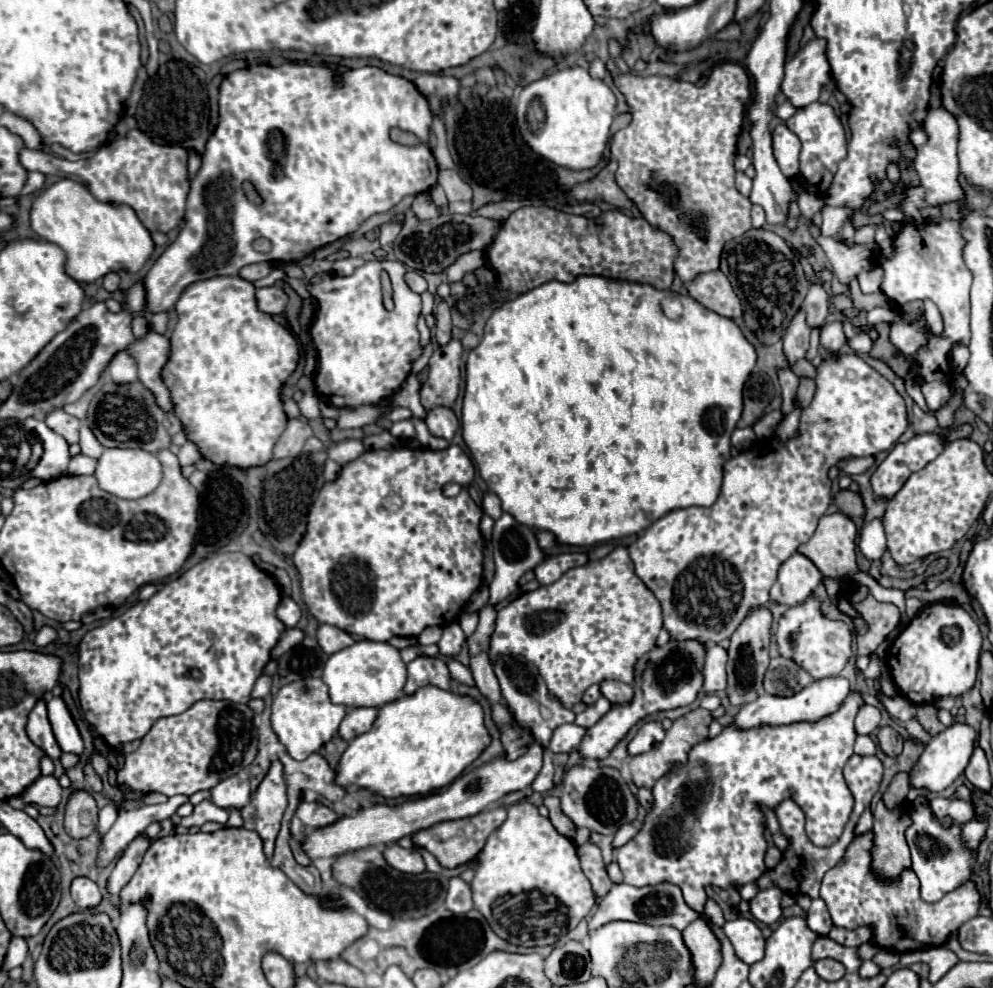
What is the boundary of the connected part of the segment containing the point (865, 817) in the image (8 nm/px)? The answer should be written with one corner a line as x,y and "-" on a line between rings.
866,809
866,811
862,813
856,829
854,829
854,837
860,837
860,835
868,833
870,829
872,829
872,813
870,813
870,809

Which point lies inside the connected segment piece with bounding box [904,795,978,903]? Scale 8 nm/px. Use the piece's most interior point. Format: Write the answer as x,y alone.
942,861

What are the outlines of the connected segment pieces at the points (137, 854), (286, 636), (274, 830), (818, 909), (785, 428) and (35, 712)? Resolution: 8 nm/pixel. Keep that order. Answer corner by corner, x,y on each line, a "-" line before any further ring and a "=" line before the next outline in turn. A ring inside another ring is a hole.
140,833
140,835
124,849
124,853
122,853
122,857
118,859
118,863
116,863
116,867
114,867
114,871
112,871
110,879
108,879
108,885
106,885
106,889
104,889
104,895
106,895
112,903
118,901
120,889
130,881
130,877
134,875
134,871
136,871
138,865
142,863
142,857
144,857
146,849
150,847
150,843
152,843
152,839
150,839
146,833
=
286,629
280,637
280,641
276,643
276,647
270,651
270,657
272,659
280,659
288,649
292,649
296,643
300,643
304,637
302,629
=
272,761
264,781
258,785
250,803
242,809
244,829
256,831
264,841
264,853
270,859
274,851
274,841
280,831
280,821
284,815
286,801
286,783
284,767
280,761
=
812,899
812,905
808,909
808,915
806,915
806,923
810,925
810,929
814,929
820,937
828,935
830,927
832,927
832,917
828,913
828,907
824,903
824,899
=
794,399
794,409
792,409
792,413
778,425
776,435
778,435
780,439
790,439
790,437
794,437
794,435
796,435
796,429
798,429
798,421
800,421
800,403
798,403
798,399
=
38,701
38,705
32,709
30,717
28,717
28,725
26,725
26,733
30,737
30,741
40,747
42,751
60,751
54,733
50,729
50,721
46,717
46,705
44,701

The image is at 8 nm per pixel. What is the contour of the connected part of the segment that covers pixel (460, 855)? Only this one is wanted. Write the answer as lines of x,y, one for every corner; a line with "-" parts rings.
502,805
494,807
494,809
486,809
474,817
468,817
468,819
456,819
456,821
442,821
442,823
436,823
428,829
422,829
422,831
416,831
412,835
412,843
414,847
420,847
420,849
426,849
430,851
438,863
446,869
454,869
454,867
460,867
472,859
476,859
476,855
482,851
488,835
500,827
506,819
506,809

